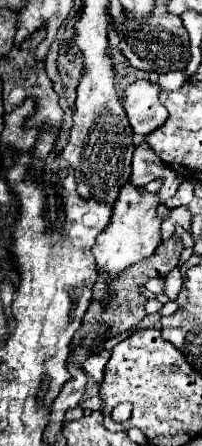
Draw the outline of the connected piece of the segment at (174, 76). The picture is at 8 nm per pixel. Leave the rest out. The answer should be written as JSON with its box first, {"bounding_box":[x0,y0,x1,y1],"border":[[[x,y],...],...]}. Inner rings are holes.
{"bounding_box":[158,71,186,91],"border":[[[168,71],[168,73],[160,75],[160,79],[158,79],[160,87],[166,91],[176,91],[184,81],[186,81],[186,71]]]}

